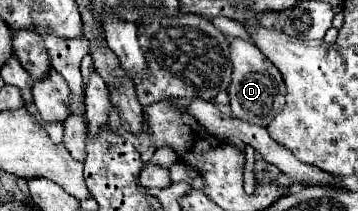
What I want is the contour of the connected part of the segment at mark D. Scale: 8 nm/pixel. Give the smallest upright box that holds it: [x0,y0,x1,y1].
[227,38,285,124]

